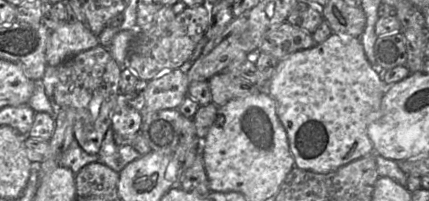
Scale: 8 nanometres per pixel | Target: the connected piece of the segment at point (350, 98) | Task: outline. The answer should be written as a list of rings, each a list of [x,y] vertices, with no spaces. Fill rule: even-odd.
[[[332,33],[324,42],[280,60],[265,90],[276,103],[277,116],[286,130],[294,166],[326,174],[373,153],[367,134],[369,115],[379,109],[387,88],[389,86],[381,79],[381,71],[374,70],[368,62],[360,38]]]

